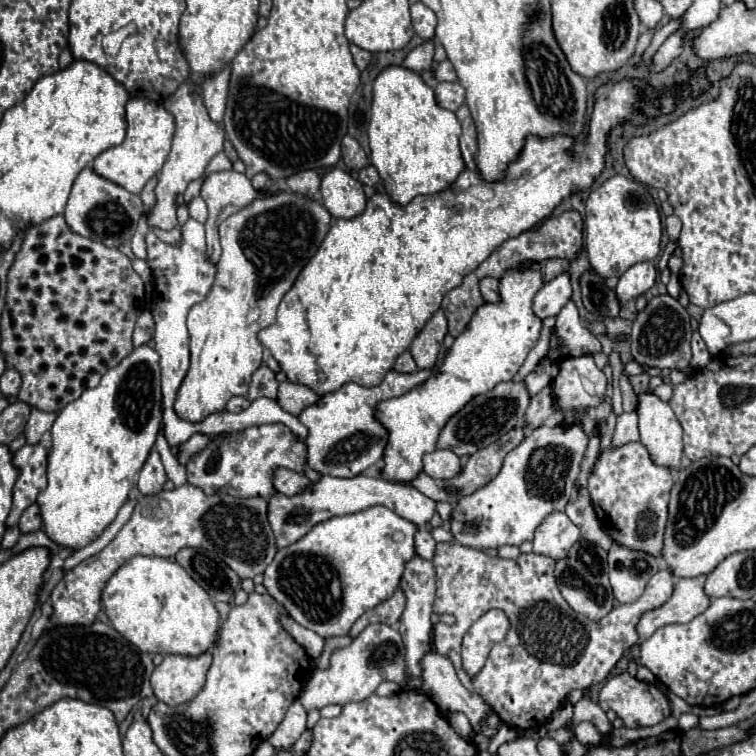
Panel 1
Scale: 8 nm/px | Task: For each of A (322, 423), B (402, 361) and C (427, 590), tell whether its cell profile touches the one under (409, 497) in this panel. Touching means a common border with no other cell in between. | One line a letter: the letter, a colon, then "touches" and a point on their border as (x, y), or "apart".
A: touches (343, 476)
B: apart
C: apart

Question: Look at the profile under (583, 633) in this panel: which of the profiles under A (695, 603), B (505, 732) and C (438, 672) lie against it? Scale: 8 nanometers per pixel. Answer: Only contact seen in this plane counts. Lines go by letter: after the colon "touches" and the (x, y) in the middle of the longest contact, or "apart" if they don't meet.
A: touches (650, 610)
B: touches (511, 725)
C: touches (465, 686)

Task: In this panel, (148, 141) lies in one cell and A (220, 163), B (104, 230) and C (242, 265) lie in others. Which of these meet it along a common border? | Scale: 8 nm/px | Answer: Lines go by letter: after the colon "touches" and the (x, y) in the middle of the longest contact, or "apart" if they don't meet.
A: apart
B: touches (113, 182)
C: apart

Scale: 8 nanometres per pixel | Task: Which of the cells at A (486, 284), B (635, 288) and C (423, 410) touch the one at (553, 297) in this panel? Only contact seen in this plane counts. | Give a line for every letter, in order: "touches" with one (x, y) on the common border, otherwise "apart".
A: apart
B: apart
C: touches (532, 303)

